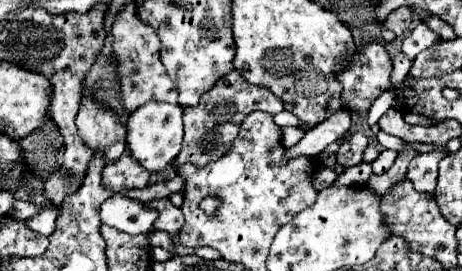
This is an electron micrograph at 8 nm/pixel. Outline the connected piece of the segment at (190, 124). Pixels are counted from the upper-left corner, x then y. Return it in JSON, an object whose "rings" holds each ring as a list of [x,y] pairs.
{"rings":[[[237,70],[223,76],[209,92],[205,92],[201,96],[201,102],[197,106],[187,106],[187,110],[183,114],[183,122],[185,122],[183,148],[177,154],[173,168],[179,168],[183,164],[193,164],[193,166],[203,168],[209,162],[219,160],[223,154],[227,154],[233,138],[239,134],[241,120],[247,118],[247,114],[251,114],[255,110],[263,110],[263,112],[275,116],[283,110],[283,104],[265,86],[249,84]]]}

